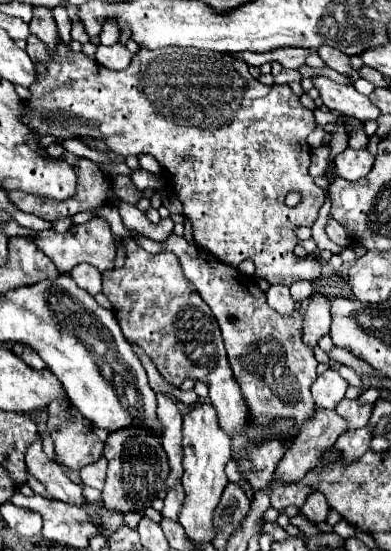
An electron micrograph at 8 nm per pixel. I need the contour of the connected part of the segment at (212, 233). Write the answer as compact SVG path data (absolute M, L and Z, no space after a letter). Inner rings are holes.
M34 35L28 37L28 55L34 59L34 61L42 61L46 63L48 67L48 73L46 77L40 77L36 79L36 83L30 87L30 93L32 93L32 99L24 105L24 123L30 125L32 129L36 129L40 135L54 135L54 137L64 137L64 139L70 139L70 137L92 137L92 139L102 139L112 151L116 151L118 155L122 157L128 157L128 155L140 155L140 153L150 153L154 155L160 165L166 169L165 172L171 180L169 180L172 191L176 191L176 195L180 197L180 201L184 203L184 213L190 217L192 221L192 229L194 229L194 237L196 237L196 243L210 251L216 259L232 265L232 267L238 267L240 261L244 259L252 259L254 265L256 265L256 273L254 277L256 279L266 279L270 285L284 285L284 287L290 287L292 283L296 281L310 281L314 283L318 277L320 277L320 261L318 259L298 259L294 255L294 247L298 243L296 239L296 233L294 229L296 227L312 227L312 223L316 221L318 217L318 209L322 207L324 199L326 199L326 193L314 185L314 181L310 181L310 175L308 175L308 165L310 165L310 147L306 143L306 137L314 131L314 115L310 109L306 109L302 103L300 103L300 97L292 93L292 89L288 85L262 85L258 79L254 79L250 73L248 73L248 65L244 61L238 61L226 53L214 53L214 51L202 51L202 49L192 49L192 47L168 47L168 49L156 49L156 51L146 51L146 61L142 59L142 55L134 55L132 57L132 63L130 63L130 69L124 69L124 71L112 71L112 69L106 69L102 65L98 65L96 61L88 59L84 53L74 53L70 47L58 43L58 49L56 49L56 55L52 59L48 59L48 51L44 49L46 45L44 43L38 43L38 39ZM288 193L300 193L302 195L302 201L296 205L296 207L288 207L284 203L286 195Z

